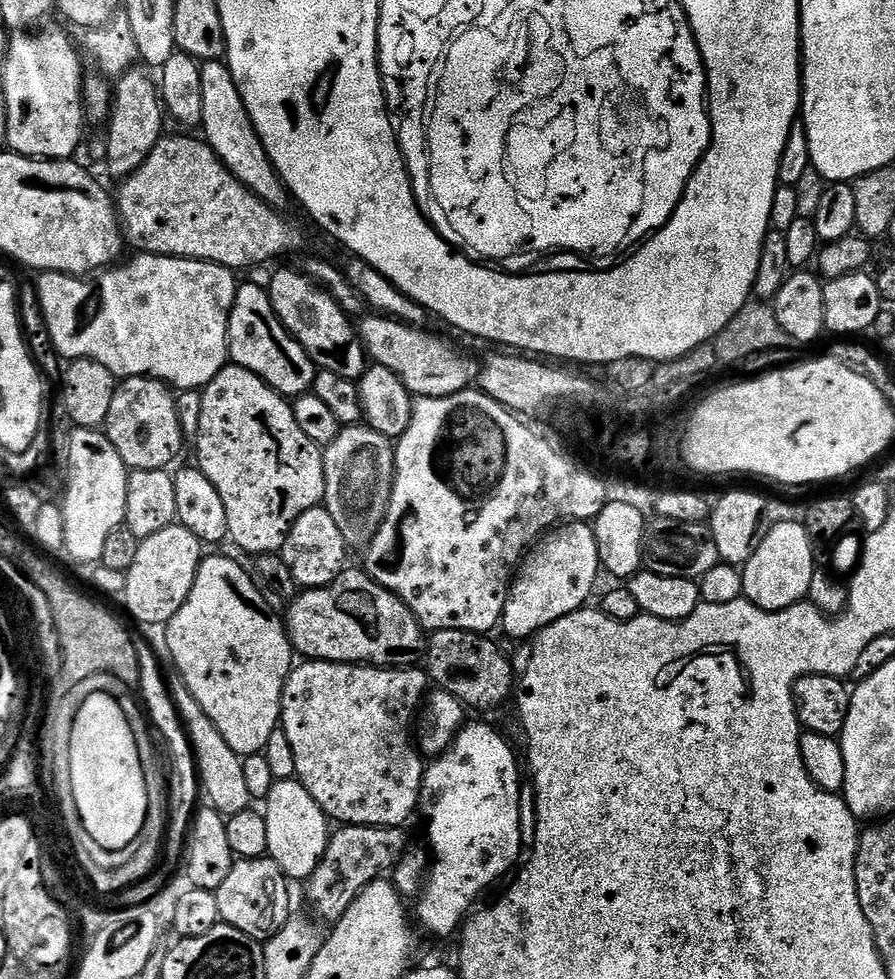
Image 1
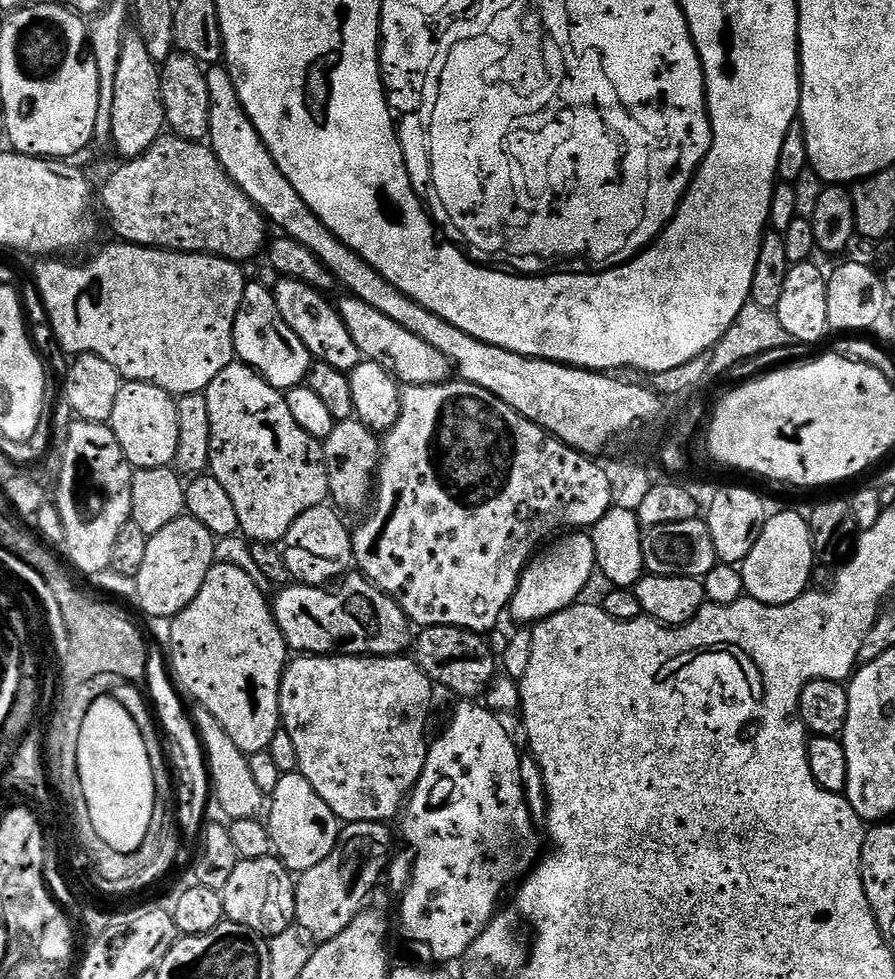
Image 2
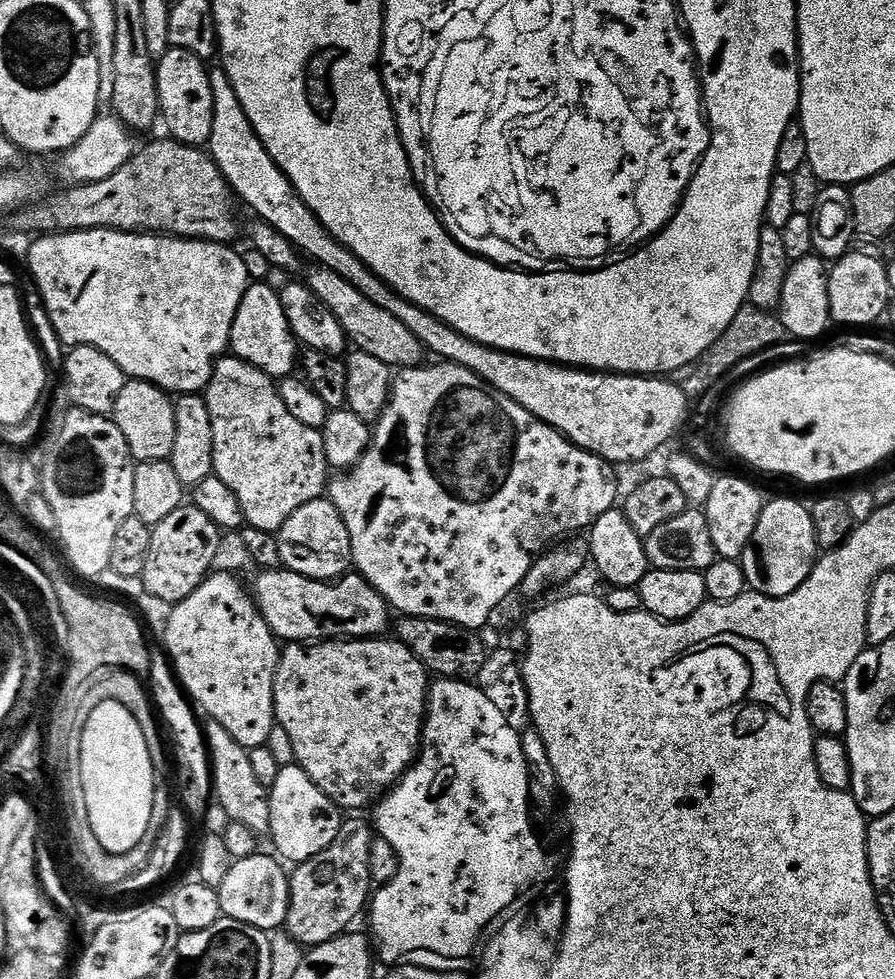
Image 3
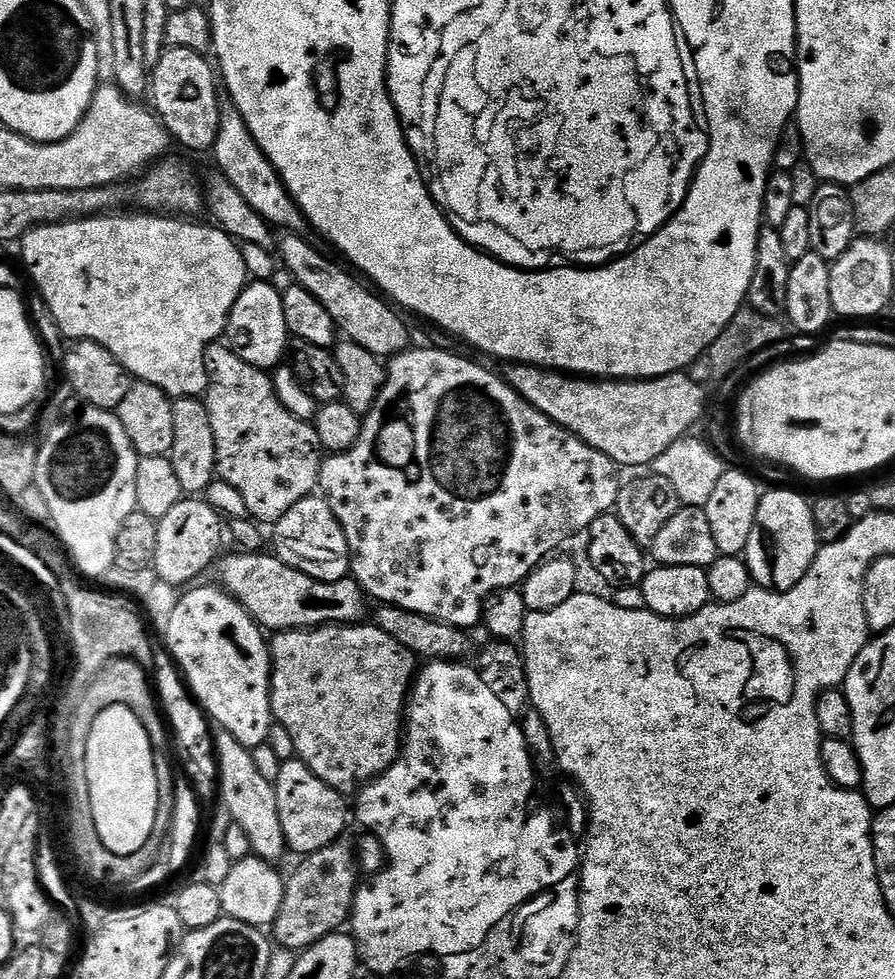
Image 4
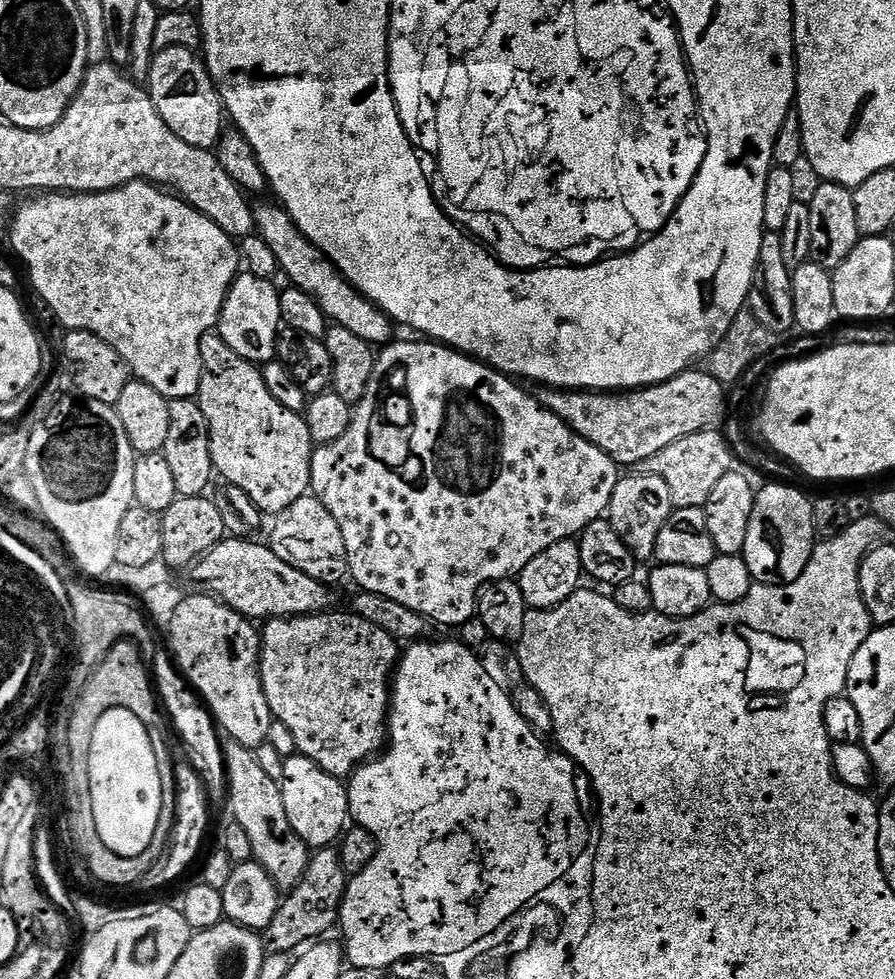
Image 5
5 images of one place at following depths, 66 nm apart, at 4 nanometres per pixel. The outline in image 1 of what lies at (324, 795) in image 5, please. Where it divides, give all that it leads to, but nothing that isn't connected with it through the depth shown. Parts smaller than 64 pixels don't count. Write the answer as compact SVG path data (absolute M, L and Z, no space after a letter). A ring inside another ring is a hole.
M297 779L278 780L270 790L263 813L266 818L268 856L284 871L289 881L307 881L308 877L314 874L318 862L326 854L326 846L330 839L330 827L328 828L330 817L322 810L322 806L318 806L318 802L314 802L314 798L310 798L310 790L306 790L306 786L302 786Z

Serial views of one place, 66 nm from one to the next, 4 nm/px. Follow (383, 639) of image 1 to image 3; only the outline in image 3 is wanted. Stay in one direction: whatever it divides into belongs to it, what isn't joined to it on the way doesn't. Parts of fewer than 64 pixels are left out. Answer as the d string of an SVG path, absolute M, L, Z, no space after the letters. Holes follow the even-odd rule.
M264 570L256 580L254 599L277 641L310 644L321 640L370 640L389 631L388 604L359 574L345 574L331 582L311 580L289 570Z

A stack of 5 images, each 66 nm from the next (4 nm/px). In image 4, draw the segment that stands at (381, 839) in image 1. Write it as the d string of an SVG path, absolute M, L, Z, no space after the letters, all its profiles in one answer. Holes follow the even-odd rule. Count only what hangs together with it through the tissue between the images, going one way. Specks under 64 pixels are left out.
M348 839L335 840L330 846L311 852L299 861L301 864L293 870L292 877L287 877L278 918L270 926L271 939L279 947L299 953L349 923L362 873L356 866L356 840Z

